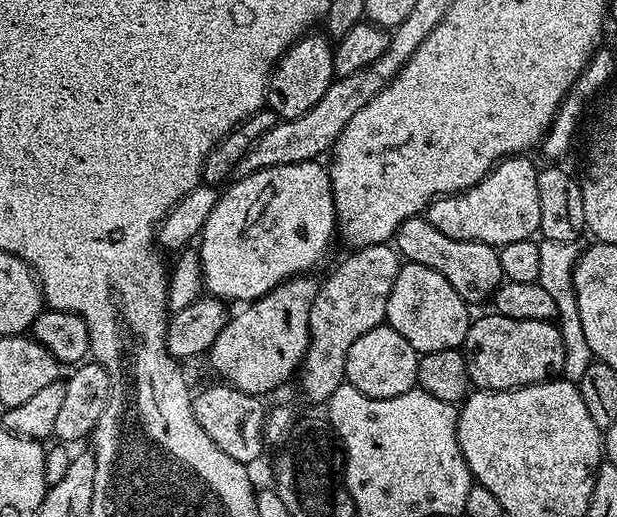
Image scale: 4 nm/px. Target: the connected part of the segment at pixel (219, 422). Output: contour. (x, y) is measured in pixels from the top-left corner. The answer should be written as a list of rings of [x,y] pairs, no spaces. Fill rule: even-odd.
[[[215,383],[209,389],[197,392],[192,399],[194,407],[194,419],[206,435],[230,459],[238,459],[238,463],[251,466],[252,461],[260,457],[260,452],[266,449],[264,439],[264,418],[266,416],[266,405],[263,405],[261,398],[254,393],[244,393],[227,383]]]

